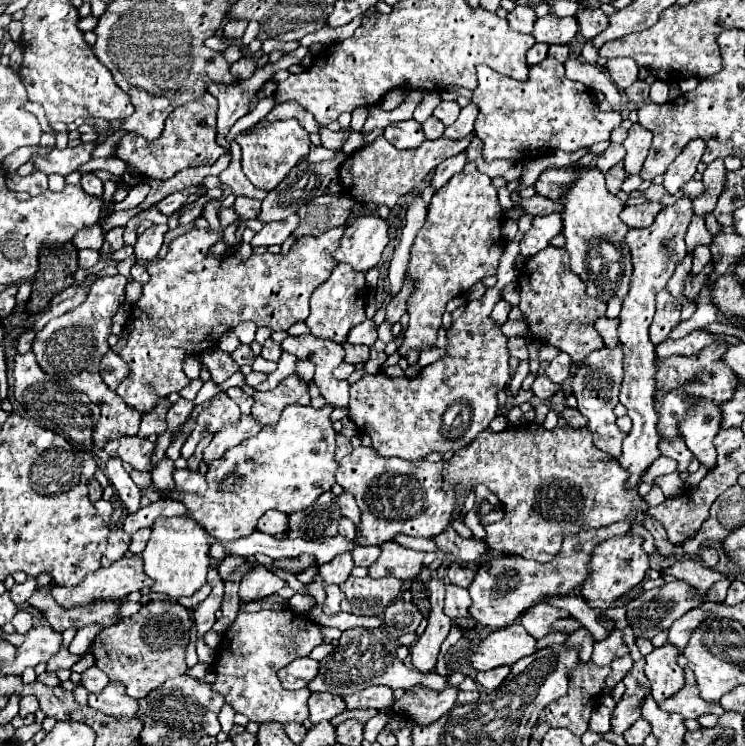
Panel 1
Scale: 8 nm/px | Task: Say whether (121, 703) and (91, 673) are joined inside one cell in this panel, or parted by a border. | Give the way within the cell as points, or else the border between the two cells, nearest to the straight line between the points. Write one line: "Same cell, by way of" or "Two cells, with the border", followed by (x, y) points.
Two cells, with the border (89, 693), (102, 692), (102, 690), (105, 690), (106, 686), (108, 686), (108, 684), (111, 681)

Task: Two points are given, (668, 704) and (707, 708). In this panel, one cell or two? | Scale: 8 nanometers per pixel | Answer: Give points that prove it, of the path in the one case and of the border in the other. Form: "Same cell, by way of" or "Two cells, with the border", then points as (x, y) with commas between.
Same cell, by way of (688, 704)

